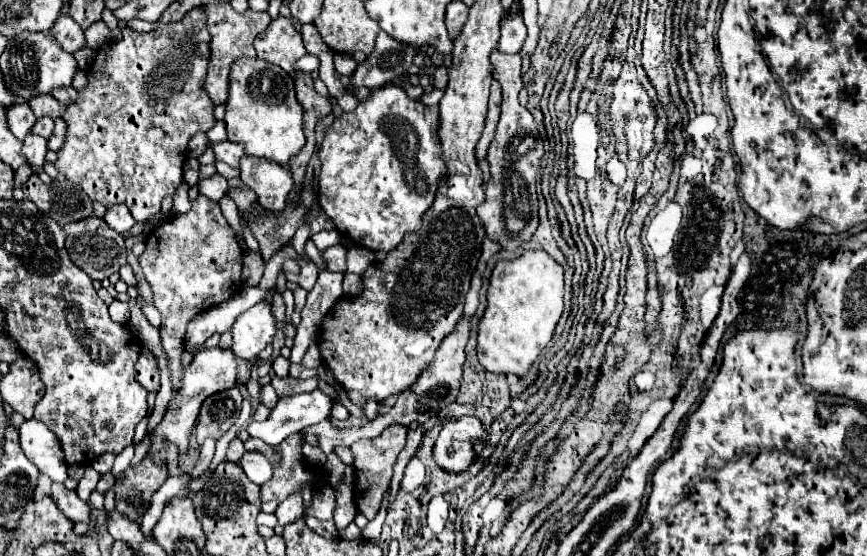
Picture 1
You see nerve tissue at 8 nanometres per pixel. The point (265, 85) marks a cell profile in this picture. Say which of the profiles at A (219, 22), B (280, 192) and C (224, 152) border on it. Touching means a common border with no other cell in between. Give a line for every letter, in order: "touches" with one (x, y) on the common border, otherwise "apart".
A: touches (229, 71)
B: touches (266, 158)
C: touches (238, 143)

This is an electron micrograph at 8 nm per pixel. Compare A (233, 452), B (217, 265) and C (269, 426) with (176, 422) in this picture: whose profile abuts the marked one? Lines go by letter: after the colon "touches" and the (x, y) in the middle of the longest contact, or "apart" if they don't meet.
A: apart
B: touches (181, 383)
C: apart

